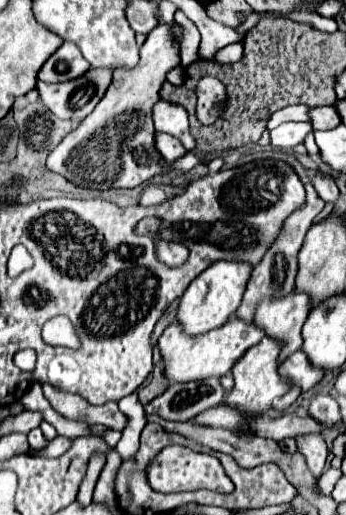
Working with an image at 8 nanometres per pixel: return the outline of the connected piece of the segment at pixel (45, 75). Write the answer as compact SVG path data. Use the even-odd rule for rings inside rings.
M63 42L63 46L43 64L39 70L39 80L57 84L83 76L89 68L89 62L83 58L79 48L73 42Z

